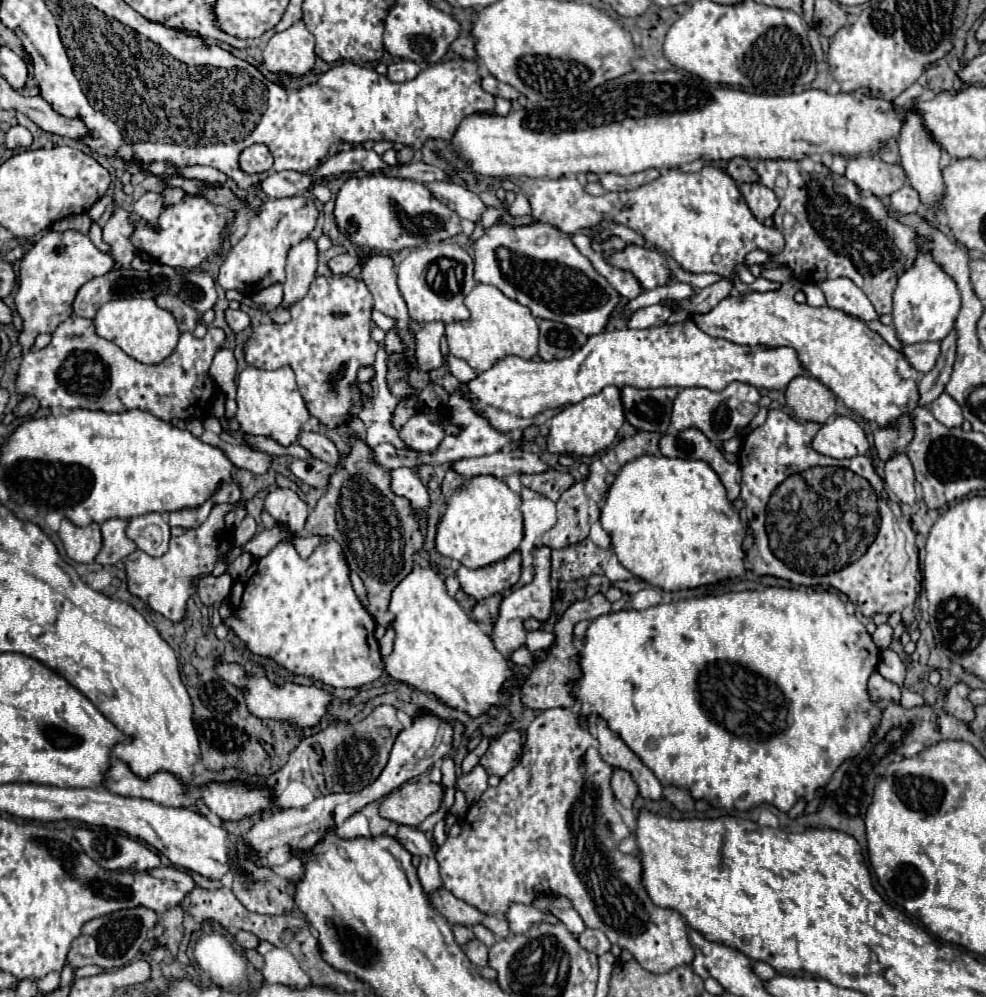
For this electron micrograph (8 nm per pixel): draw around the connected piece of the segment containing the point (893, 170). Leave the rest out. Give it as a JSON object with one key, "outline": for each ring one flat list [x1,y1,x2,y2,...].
{"outline":[[859,155,855,159,849,159,845,177,853,181,861,191,875,197,889,197,893,191,905,185,903,167,885,163,875,155]]}

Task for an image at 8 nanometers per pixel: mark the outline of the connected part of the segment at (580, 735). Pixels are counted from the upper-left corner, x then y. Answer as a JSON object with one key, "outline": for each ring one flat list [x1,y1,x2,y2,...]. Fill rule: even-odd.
{"outline":[[545,709,527,729,519,763,501,777,497,787,487,787,461,821,461,833,447,837,437,849,443,887,483,913,503,917,513,903,531,905,535,897,553,893,569,897,587,927,599,929,613,945,631,951,643,969,667,973,679,965,693,963,689,931,681,915,673,909,653,905,641,885,641,863,633,855,619,851,623,837,631,835,621,815,613,807,609,787,613,769,601,759,599,743,589,731,587,719,573,709]]}

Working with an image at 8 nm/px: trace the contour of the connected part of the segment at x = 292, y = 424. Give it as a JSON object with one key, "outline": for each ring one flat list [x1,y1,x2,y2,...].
{"outline":[[247,367,239,373,237,379,237,423,245,435,263,435,271,437,275,443,289,447,297,441,303,425,309,421,309,411,297,389,295,373,291,367,281,367,275,371,261,371]]}

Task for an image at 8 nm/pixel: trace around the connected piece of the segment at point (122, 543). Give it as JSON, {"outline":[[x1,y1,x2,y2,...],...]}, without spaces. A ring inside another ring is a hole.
{"outline":[[109,519,101,525,101,533,103,533,103,549,97,555,97,563,101,565,115,565,117,561,125,559,127,555,131,555,137,547,133,545,133,541,127,537,125,529,127,529,125,519]]}

